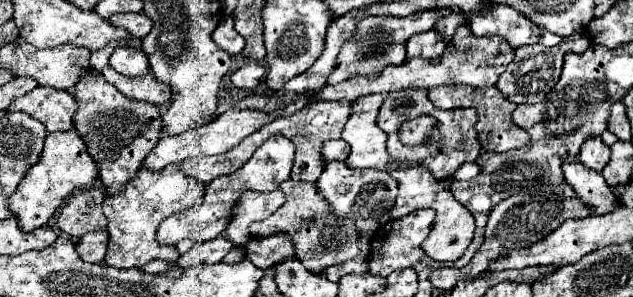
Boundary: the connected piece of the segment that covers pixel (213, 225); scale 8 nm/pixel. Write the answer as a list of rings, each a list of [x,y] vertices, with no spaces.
[[[282,135],[270,137],[270,141],[266,141],[262,147],[258,147],[258,151],[252,155],[252,159],[242,169],[238,169],[232,175],[214,179],[206,187],[204,197],[192,209],[166,217],[158,227],[156,241],[160,245],[176,245],[180,239],[192,239],[194,243],[202,243],[202,241],[210,241],[210,239],[218,237],[230,223],[232,205],[240,199],[240,195],[244,191],[276,191],[280,187],[280,183],[290,179],[292,161],[294,161],[292,141],[288,141]]]

